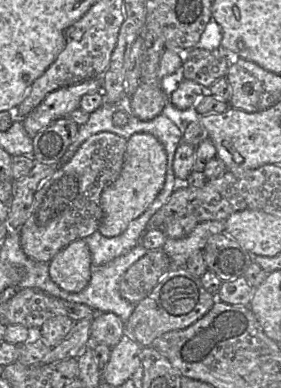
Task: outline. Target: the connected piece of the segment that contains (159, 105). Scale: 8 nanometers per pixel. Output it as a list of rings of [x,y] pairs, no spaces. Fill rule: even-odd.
[[[140,83],[131,95],[131,108],[138,119],[149,121],[161,114],[169,101],[168,93],[161,86]]]

